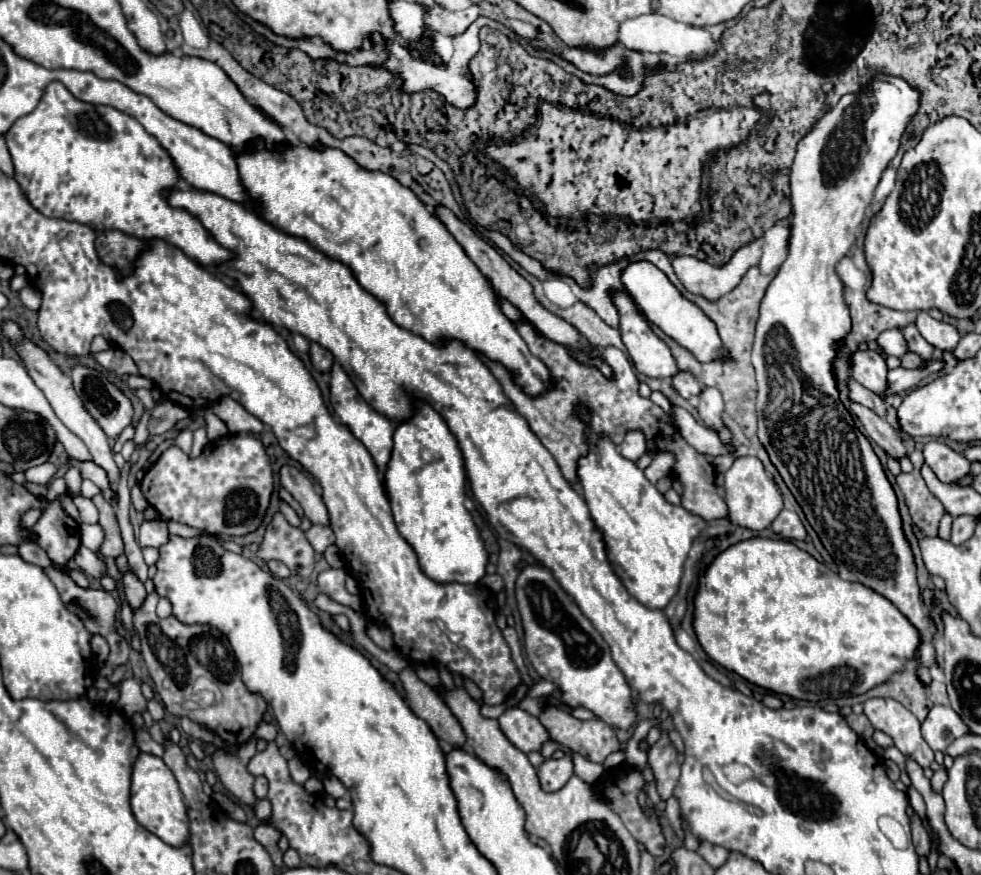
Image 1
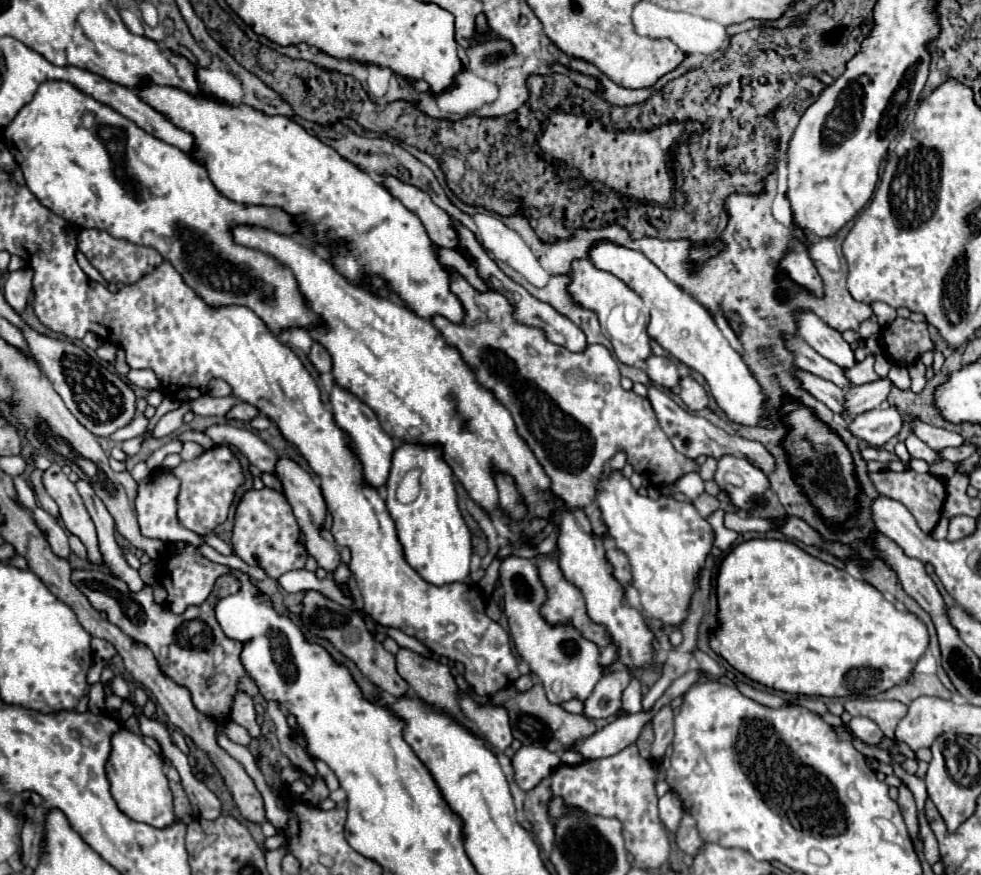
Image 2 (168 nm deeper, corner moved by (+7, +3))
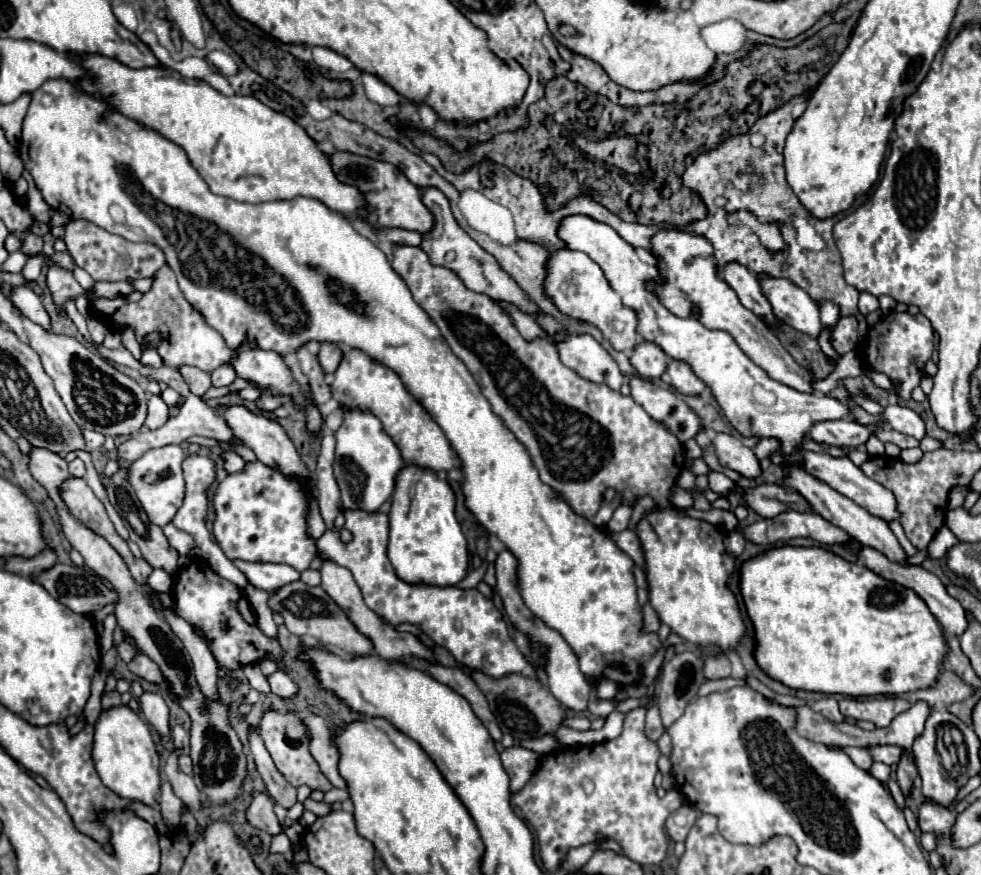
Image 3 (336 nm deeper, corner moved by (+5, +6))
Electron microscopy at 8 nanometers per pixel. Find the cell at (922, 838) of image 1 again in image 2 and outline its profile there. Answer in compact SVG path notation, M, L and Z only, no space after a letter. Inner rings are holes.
M901 785L901 787L899 787L897 803L899 803L901 813L903 813L903 817L905 817L905 823L907 823L909 835L911 835L911 837L915 837L915 835L917 835L917 809L915 809L913 793L909 791L909 787L907 787L907 785Z

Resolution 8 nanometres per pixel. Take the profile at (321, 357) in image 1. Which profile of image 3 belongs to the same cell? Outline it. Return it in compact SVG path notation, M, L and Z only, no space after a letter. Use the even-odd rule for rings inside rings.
M323 342L321 350L317 354L319 364L321 364L321 368L325 372L335 372L337 366L339 366L339 362L341 362L341 356L343 356L341 348L337 344L331 344L331 342Z

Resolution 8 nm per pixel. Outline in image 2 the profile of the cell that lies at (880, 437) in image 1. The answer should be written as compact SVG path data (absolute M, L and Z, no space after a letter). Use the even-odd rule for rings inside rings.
M795 369L793 375L799 379L801 387L811 393L815 399L819 399L821 403L825 403L833 413L841 413L843 411L843 391L841 387L837 387L835 383L821 379L809 371L803 369Z

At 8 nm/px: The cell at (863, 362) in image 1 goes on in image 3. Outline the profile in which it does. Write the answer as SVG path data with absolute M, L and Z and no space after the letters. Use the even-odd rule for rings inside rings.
M759 276L759 284L781 322L815 340L821 336L825 326L819 320L819 306L809 298L805 290L785 278L771 276Z

